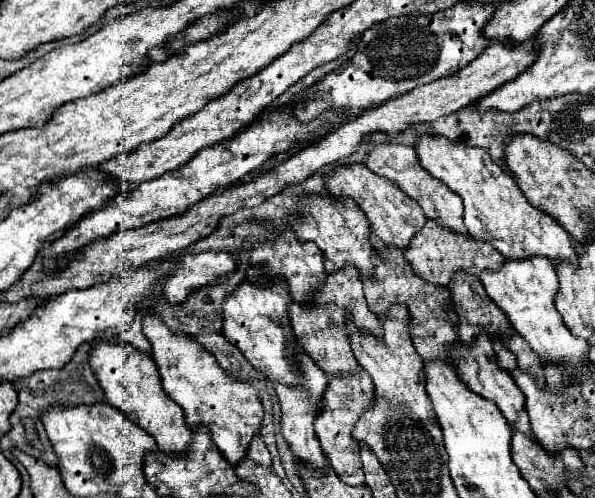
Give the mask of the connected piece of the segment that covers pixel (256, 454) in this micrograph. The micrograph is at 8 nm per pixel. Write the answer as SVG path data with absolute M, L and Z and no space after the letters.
M255 435L255 437L251 439L249 449L247 449L247 457L253 459L253 461L259 461L259 463L265 465L265 467L271 467L271 455L269 455L269 451L267 451L261 435Z

